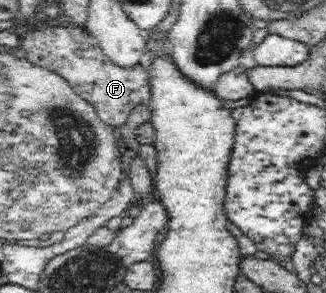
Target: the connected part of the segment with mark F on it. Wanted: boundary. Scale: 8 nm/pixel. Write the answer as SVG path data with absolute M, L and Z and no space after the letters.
M84 25L72 28L55 26L43 28L36 32L28 32L24 38L20 39L19 48L27 52L27 59L34 65L44 66L65 78L81 98L90 102L95 109L97 109L97 114L101 117L101 120L112 127L125 124L125 120L129 118L133 108L143 103L149 103L151 98L151 85L147 66L142 65L140 62L132 67L123 67L113 63L113 61L103 53L100 46L96 44L94 37L88 32Z

